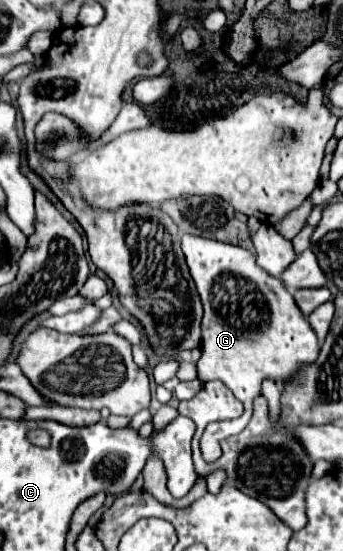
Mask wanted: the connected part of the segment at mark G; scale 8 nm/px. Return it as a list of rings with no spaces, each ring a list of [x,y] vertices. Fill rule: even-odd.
[[[185,234],[181,238],[181,248],[187,260],[187,266],[191,270],[191,276],[195,280],[197,292],[203,302],[203,336],[201,336],[201,358],[197,362],[197,374],[201,382],[209,380],[221,380],[245,406],[245,412],[235,418],[235,420],[223,420],[223,422],[213,422],[205,428],[203,438],[201,438],[201,452],[207,462],[213,462],[221,456],[221,440],[231,438],[235,434],[241,434],[247,422],[251,420],[253,414],[253,398],[261,394],[261,382],[265,378],[271,378],[275,382],[287,380],[301,362],[315,362],[319,354],[319,340],[311,324],[307,322],[305,314],[299,310],[299,306],[293,300],[293,294],[285,290],[281,280],[265,272],[263,268],[257,266],[255,254],[249,252],[247,248],[237,248],[237,246],[227,246],[225,242],[215,242],[211,238],[199,238]]]

